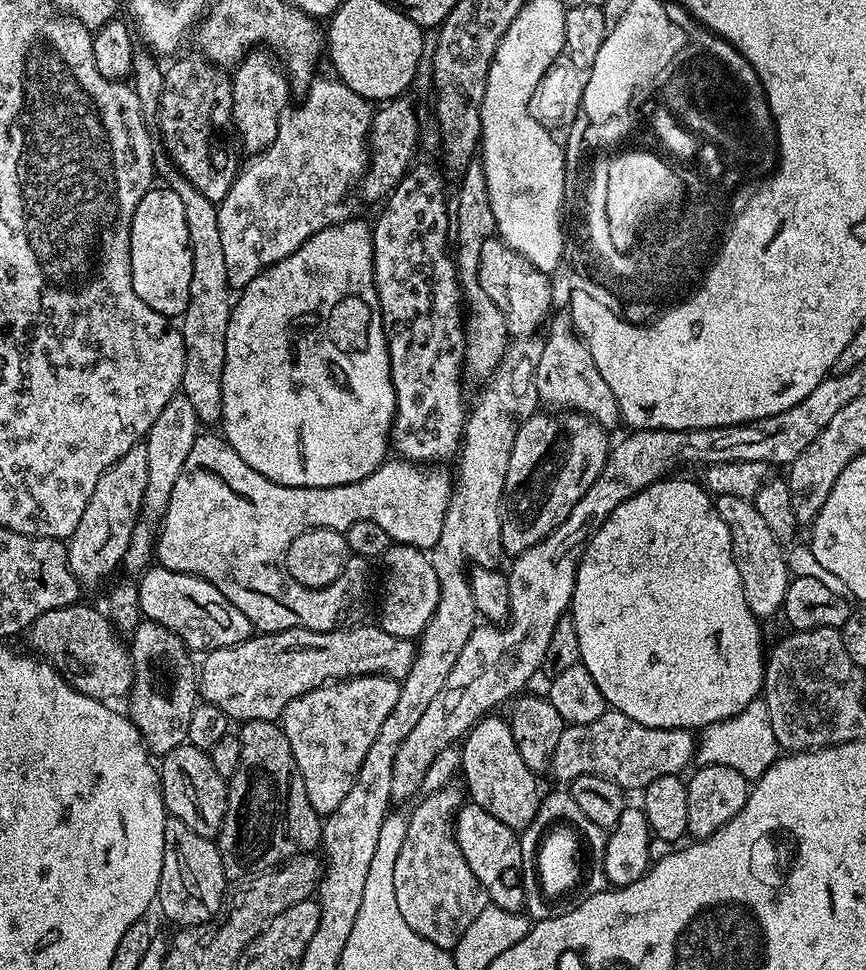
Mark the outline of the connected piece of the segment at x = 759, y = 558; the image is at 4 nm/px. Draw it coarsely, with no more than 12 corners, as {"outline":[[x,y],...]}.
{"outline":[[749,497],[714,503],[730,530],[746,604],[757,618],[784,607],[785,549]]}

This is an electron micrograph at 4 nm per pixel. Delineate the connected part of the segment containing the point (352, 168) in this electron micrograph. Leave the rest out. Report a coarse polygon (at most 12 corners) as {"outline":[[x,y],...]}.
{"outline":[[313,79],[218,204],[243,290],[353,215],[373,105]]}

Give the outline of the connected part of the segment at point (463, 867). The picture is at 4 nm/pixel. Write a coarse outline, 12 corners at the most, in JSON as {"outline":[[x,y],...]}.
{"outline":[[451,782],[410,812],[394,894],[449,950],[490,904],[456,841]]}

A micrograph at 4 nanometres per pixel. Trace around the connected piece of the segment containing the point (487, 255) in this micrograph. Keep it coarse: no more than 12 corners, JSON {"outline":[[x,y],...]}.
{"outline":[[499,238],[482,246],[482,290],[513,337],[549,319],[552,284]]}

